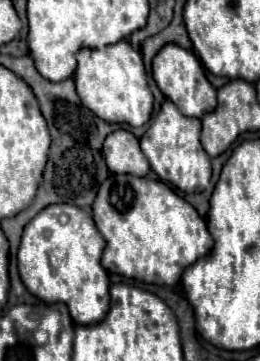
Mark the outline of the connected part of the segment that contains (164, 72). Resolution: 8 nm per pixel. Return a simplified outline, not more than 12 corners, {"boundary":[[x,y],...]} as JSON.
{"boundary":[[166,44],[152,62],[158,88],[188,118],[216,108],[192,52]]}

